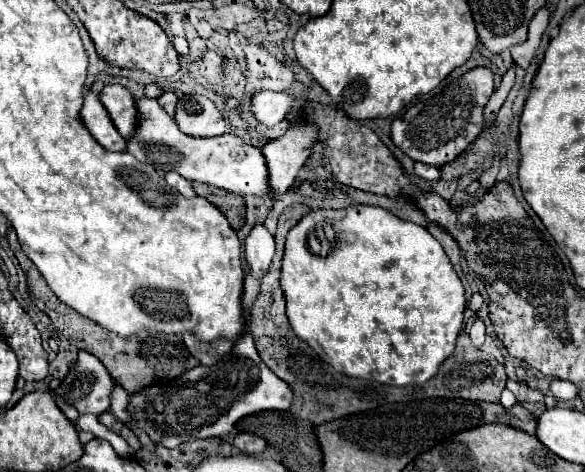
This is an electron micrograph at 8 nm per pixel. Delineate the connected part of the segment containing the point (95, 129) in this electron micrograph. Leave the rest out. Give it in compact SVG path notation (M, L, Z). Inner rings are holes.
M95 81L91 91L85 95L81 119L95 141L107 151L127 151L127 141L119 137L119 131L115 129L115 125L111 125L111 117L107 117L107 111L99 101L99 89L103 89L103 83Z

